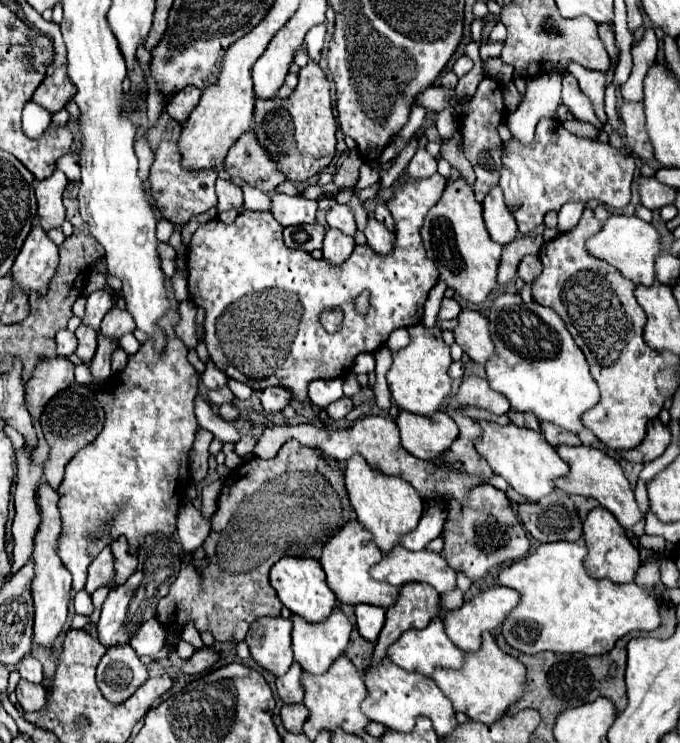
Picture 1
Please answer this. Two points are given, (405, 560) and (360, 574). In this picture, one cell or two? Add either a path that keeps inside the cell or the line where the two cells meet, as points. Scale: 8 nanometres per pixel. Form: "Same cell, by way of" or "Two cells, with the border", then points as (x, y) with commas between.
Two cells, with the border (383, 553), (382, 559), (370, 568), (370, 574), (380, 582), (387, 582), (388, 584), (392, 584), (392, 586), (399, 587)

